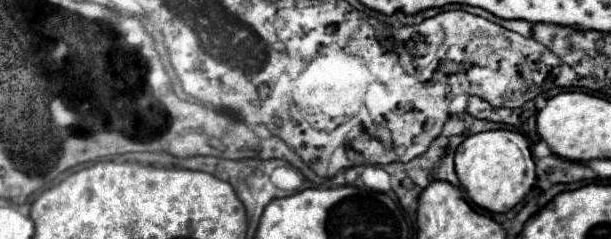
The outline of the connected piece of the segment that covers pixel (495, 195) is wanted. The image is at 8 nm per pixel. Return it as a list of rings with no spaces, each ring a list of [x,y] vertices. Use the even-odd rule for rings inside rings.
[[[505,129],[469,135],[457,147],[455,171],[469,199],[491,213],[505,213],[513,209],[523,201],[536,182],[536,165],[527,137]]]

